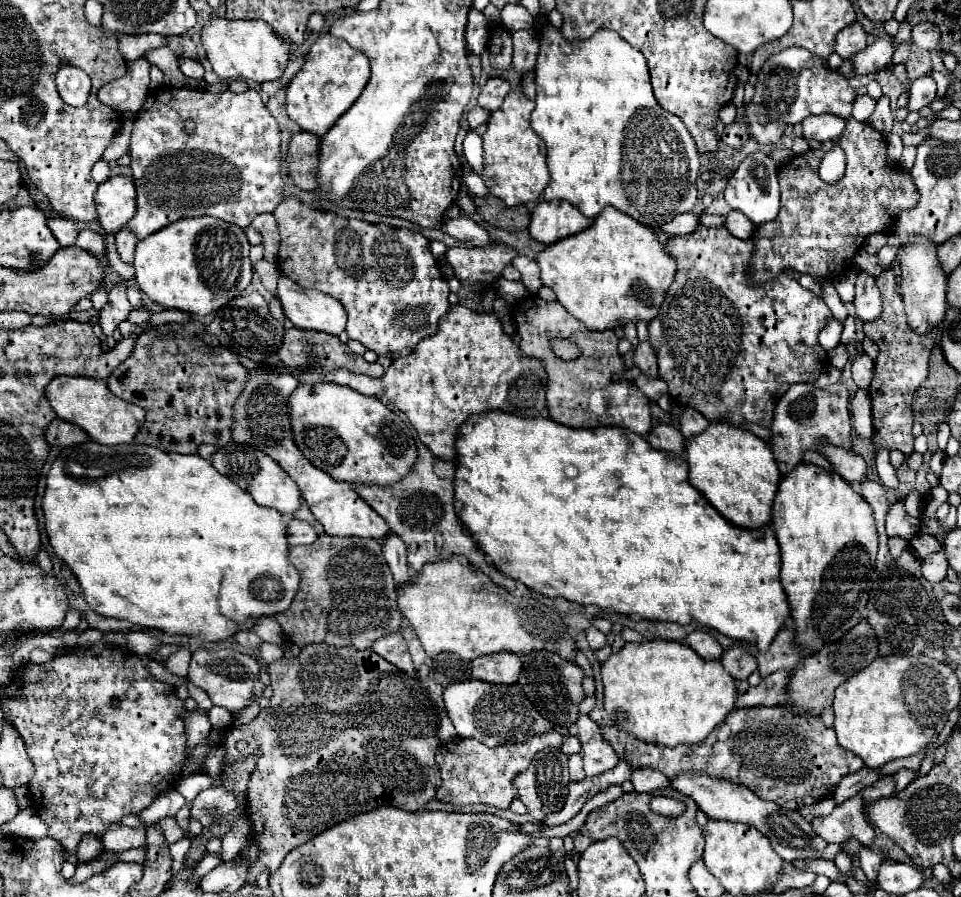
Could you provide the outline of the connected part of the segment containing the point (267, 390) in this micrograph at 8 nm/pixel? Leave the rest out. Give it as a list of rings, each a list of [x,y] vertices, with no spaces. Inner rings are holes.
[[[253,370],[249,374],[249,382],[235,406],[235,428],[233,440],[239,444],[251,444],[257,450],[271,456],[281,468],[293,478],[299,486],[301,496],[305,498],[309,510],[323,526],[325,534],[329,536],[359,536],[359,538],[385,538],[391,530],[389,524],[365,506],[351,484],[341,484],[329,478],[329,474],[317,470],[295,446],[289,426],[289,412],[287,412],[287,398],[299,386],[299,382],[291,374],[257,374]]]

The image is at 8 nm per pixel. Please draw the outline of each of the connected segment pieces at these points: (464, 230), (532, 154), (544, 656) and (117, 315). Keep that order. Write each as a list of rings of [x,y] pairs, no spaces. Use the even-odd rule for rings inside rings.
[[[455,218],[455,220],[445,220],[439,230],[459,242],[469,242],[473,246],[485,246],[491,244],[491,238],[487,236],[487,232],[475,224],[469,218]]]
[[[517,86],[505,96],[505,102],[489,118],[487,132],[483,134],[483,172],[481,178],[489,192],[503,200],[507,206],[519,206],[525,202],[535,202],[549,184],[549,172],[545,162],[545,144],[531,130],[529,116],[535,102],[523,94]]]
[[[533,652],[523,656],[523,672],[519,678],[519,686],[535,706],[537,712],[553,726],[569,728],[575,724],[579,714],[579,702],[585,698],[583,692],[583,670],[577,664],[569,664],[553,652]]]
[[[123,284],[111,288],[109,292],[109,302],[107,306],[99,312],[99,326],[105,336],[111,336],[115,328],[129,318],[133,306],[127,300],[127,288]]]

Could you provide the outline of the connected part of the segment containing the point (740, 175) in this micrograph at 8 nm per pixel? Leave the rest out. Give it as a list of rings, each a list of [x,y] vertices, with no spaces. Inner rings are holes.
[[[755,152],[751,156],[747,156],[739,164],[735,174],[729,178],[727,188],[725,188],[725,200],[727,200],[727,204],[731,208],[741,210],[755,226],[775,220],[777,214],[779,214],[779,208],[781,208],[775,162],[767,154],[763,154],[763,152]]]

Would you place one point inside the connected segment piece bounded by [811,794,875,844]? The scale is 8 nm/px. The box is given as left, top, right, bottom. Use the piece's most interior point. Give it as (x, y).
(846, 821)

